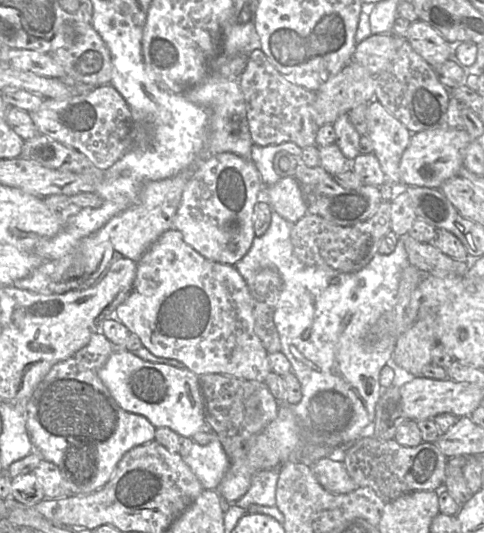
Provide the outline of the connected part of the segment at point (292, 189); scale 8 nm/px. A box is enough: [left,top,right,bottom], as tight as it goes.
[260,177,307,223]

